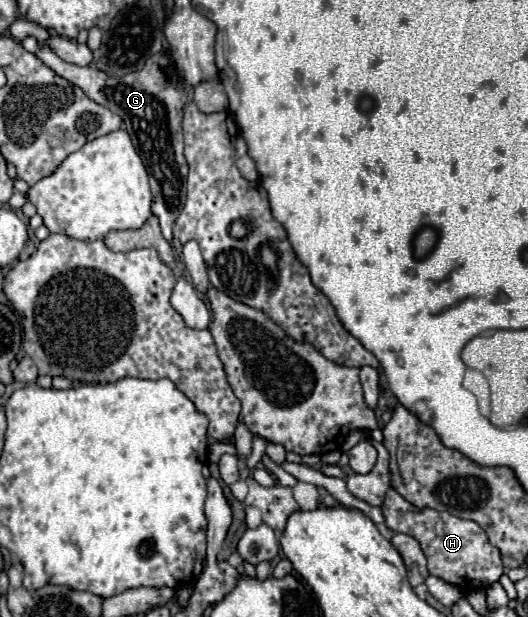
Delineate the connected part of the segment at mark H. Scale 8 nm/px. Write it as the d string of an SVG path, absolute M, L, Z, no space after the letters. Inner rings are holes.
M388 489L382 513L386 517L386 527L396 533L406 533L420 543L428 559L428 571L434 577L440 577L446 583L456 585L462 593L486 589L496 583L504 573L500 551L488 543L488 537L480 525L474 521L458 519L446 511L436 509L418 509L406 499L402 499L394 489ZM488 543L488 547L486 547Z

